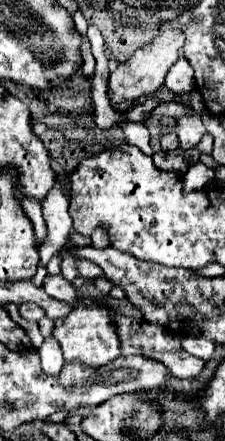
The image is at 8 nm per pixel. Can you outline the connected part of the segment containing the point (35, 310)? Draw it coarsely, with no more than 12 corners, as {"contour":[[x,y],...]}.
{"contour":[[20,304],[20,316],[38,320],[45,310],[36,304]]}

